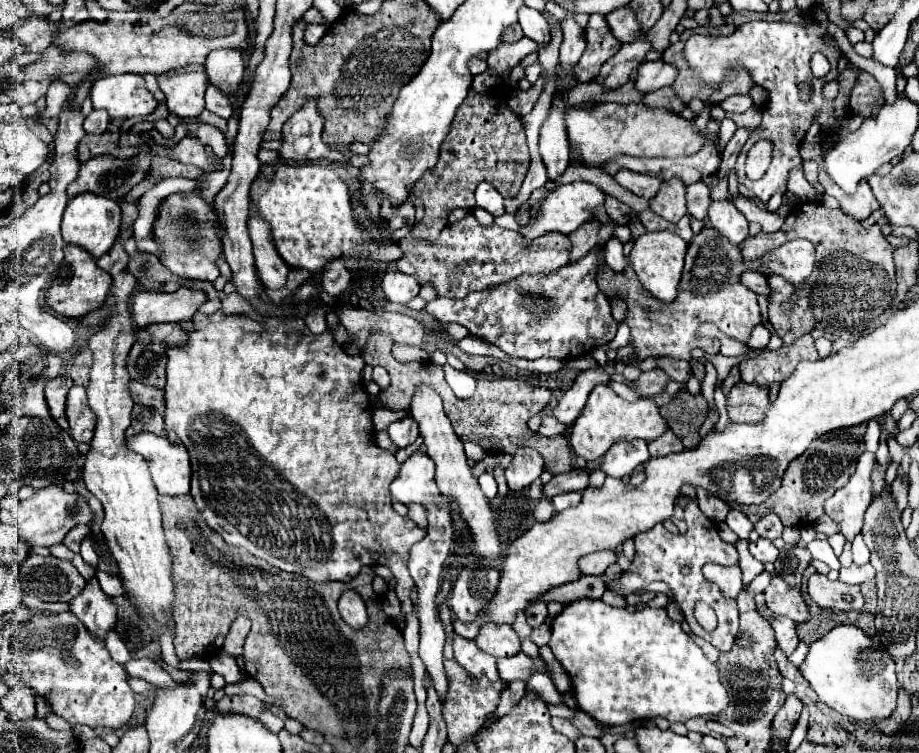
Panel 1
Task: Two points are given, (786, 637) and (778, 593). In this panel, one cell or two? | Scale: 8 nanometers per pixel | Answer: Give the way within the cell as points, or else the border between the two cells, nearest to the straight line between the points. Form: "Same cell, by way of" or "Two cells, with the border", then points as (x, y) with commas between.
Two cells, with the border (769, 614), (786, 616), (787, 618), (793, 620), (793, 622), (796, 622), (796, 625)

